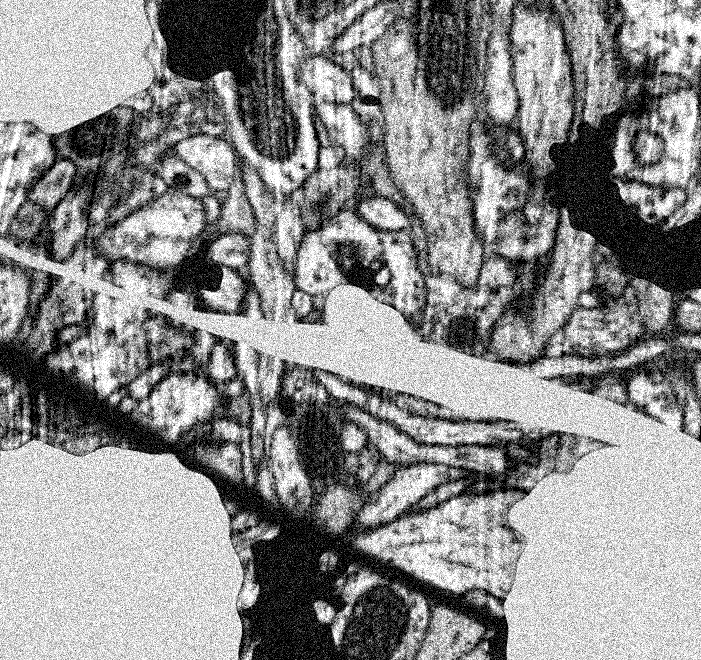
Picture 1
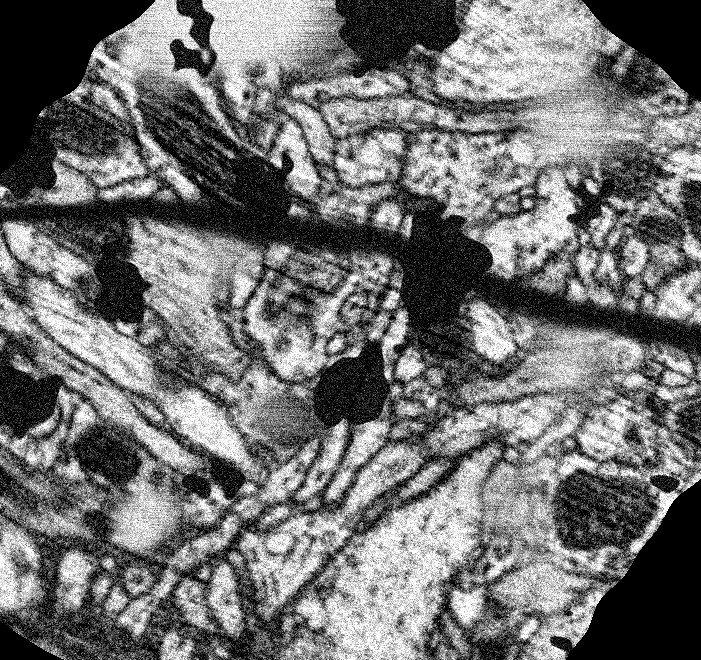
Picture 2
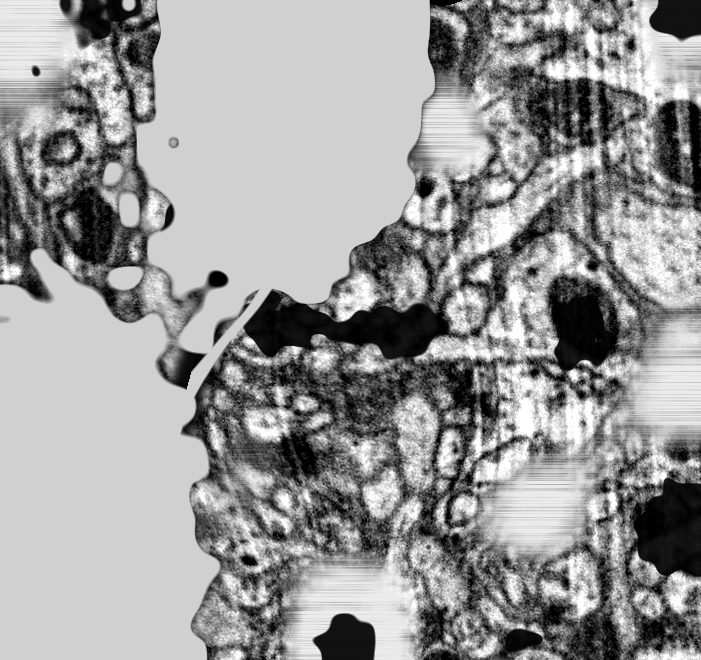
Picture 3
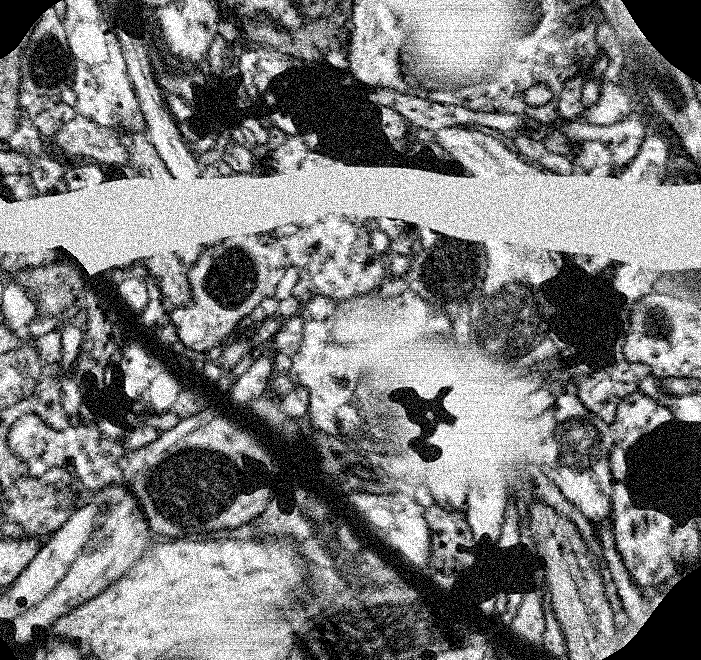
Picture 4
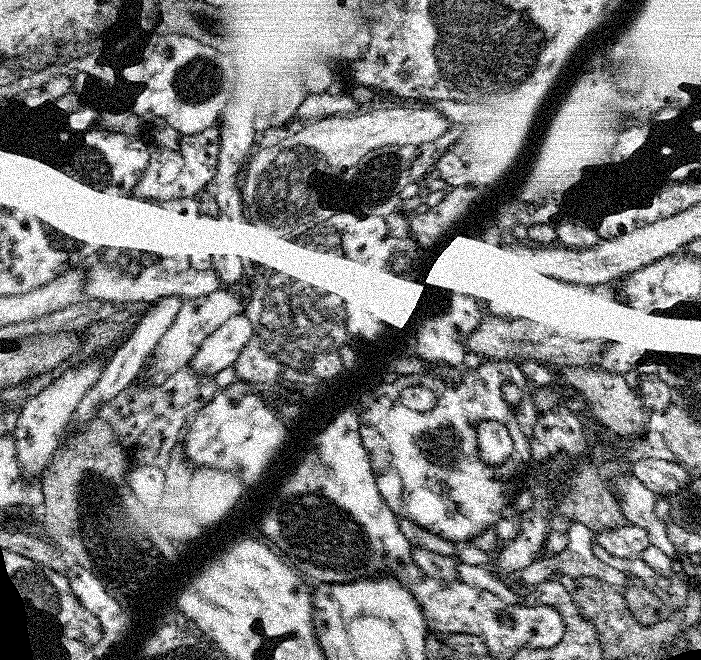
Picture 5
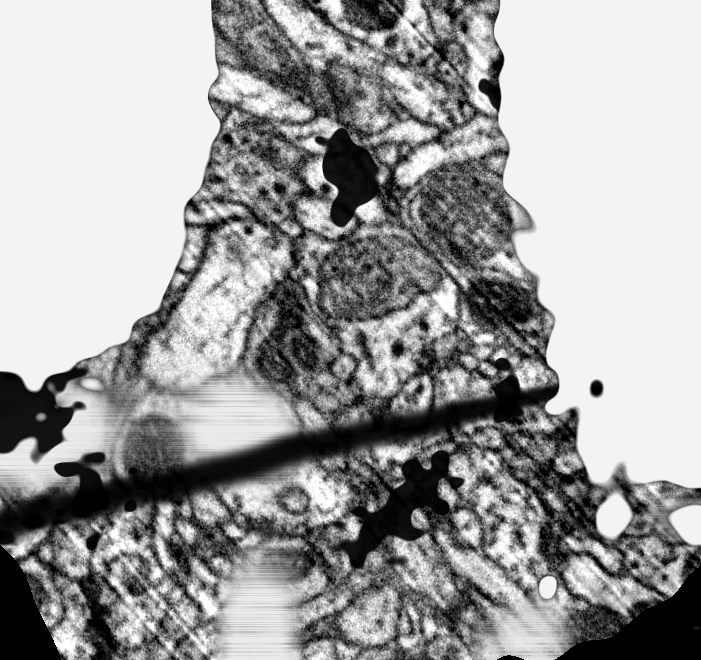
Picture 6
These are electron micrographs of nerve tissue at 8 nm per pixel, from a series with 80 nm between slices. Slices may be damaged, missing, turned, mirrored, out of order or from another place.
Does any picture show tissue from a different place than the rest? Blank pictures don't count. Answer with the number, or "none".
none

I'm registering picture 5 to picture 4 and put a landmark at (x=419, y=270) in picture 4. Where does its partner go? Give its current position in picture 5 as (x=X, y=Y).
(x=388, y=203)

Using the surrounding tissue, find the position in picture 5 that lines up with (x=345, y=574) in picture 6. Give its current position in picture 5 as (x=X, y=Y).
(x=580, y=421)

